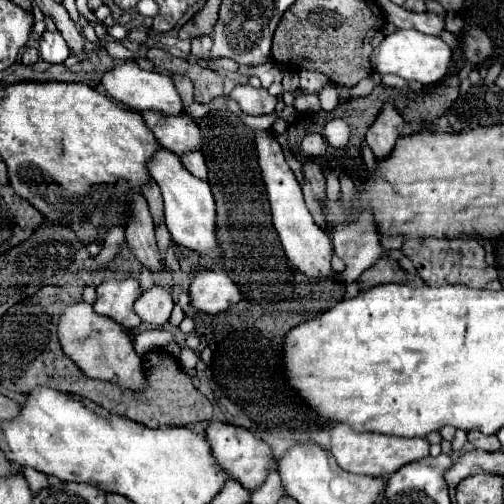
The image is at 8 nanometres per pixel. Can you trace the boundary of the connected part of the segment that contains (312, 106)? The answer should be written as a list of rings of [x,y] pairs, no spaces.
[[[299,90],[295,94],[295,108],[301,114],[317,114],[317,112],[321,112],[321,104],[319,104],[317,94],[307,94],[303,90]]]

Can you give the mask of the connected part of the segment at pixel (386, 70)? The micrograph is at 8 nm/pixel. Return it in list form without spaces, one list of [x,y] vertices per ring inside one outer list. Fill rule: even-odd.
[[[397,30],[393,34],[387,34],[385,40],[377,48],[373,48],[371,64],[373,70],[381,76],[395,74],[409,82],[415,80],[421,84],[433,84],[445,76],[451,64],[451,48],[439,36],[427,36],[417,30]]]

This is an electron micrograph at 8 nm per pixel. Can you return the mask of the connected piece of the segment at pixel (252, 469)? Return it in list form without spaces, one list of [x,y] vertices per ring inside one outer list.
[[[211,422],[209,428],[205,430],[205,438],[207,438],[209,446],[211,446],[215,464],[231,480],[237,480],[249,492],[253,492],[255,488],[259,488],[265,482],[267,474],[269,474],[269,468],[275,466],[275,458],[273,458],[269,446],[263,440],[255,438],[245,428],[239,428],[239,426],[233,426],[233,424],[223,424],[223,422]]]

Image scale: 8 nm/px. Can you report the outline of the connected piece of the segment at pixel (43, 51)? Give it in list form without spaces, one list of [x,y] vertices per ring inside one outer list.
[[[45,30],[39,40],[39,54],[41,54],[41,60],[45,60],[49,64],[61,64],[69,58],[71,52],[59,32]]]

